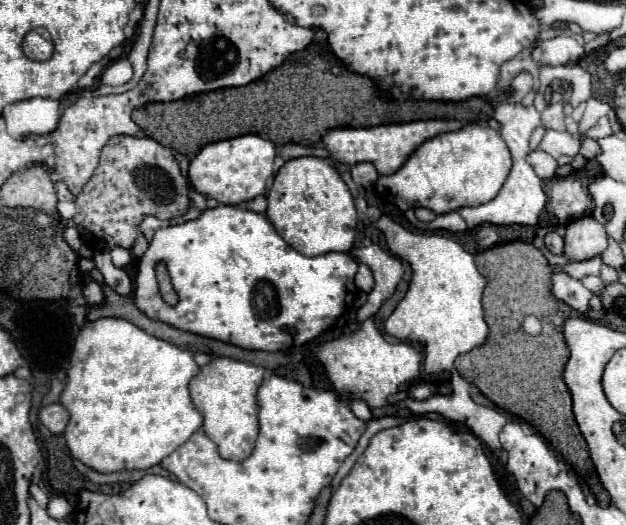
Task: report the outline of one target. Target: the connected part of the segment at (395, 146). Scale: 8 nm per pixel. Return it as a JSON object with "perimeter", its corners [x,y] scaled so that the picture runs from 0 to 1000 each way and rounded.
{"perimeter":[[[665,229],[649,236],[613,236],[597,244],[537,244],[521,251],[518,278],[534,305],[550,312],[594,309],[604,331],[613,335],[613,331],[629,331],[677,267],[693,263],[696,255],[706,251],[716,251],[709,229]]]}

